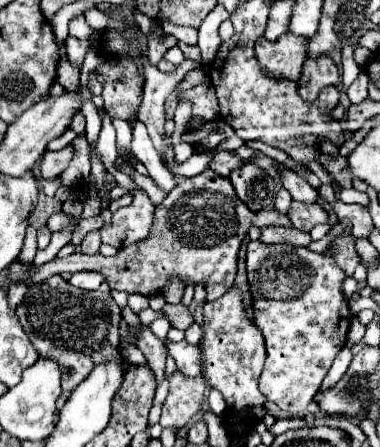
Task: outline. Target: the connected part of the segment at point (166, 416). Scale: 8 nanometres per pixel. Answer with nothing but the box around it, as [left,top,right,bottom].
[160,370,206,428]

